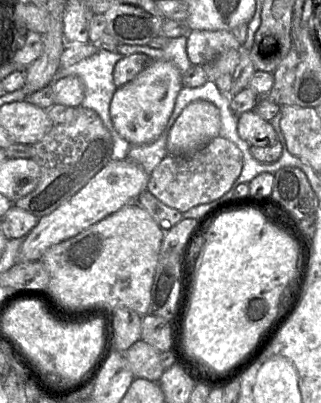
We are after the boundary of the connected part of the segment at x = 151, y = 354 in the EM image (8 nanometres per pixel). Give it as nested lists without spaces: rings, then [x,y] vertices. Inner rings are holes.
[[[138,340],[124,352],[124,356],[135,378],[160,381],[165,370],[160,361],[160,352],[150,344]]]

